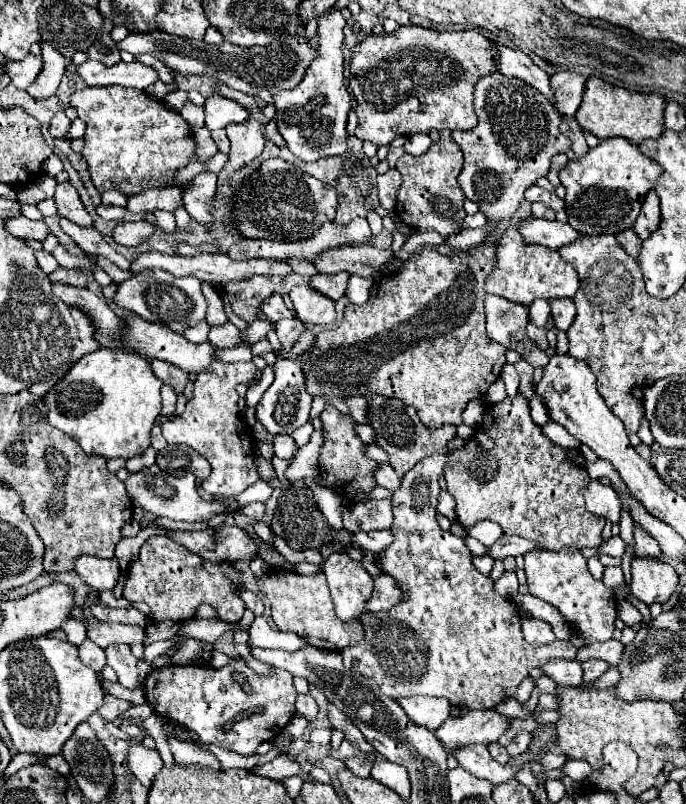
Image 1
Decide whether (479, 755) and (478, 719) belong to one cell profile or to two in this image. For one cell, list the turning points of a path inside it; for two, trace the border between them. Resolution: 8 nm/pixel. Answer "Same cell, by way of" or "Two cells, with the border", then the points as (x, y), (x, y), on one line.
Two cells, with the border (451, 753), (453, 750), (458, 750), (462, 747), (472, 745), (488, 745)

